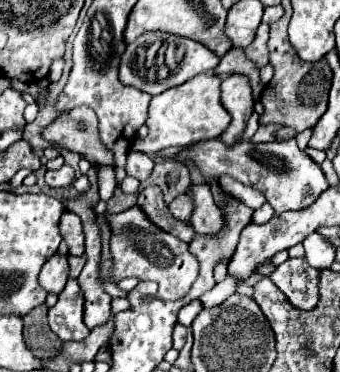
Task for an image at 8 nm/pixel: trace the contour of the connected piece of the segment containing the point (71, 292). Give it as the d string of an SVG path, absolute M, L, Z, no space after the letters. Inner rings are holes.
M68 279L58 303L48 309L48 325L62 341L82 341L90 335L90 329L82 321L84 297L80 297L80 285L76 279Z

